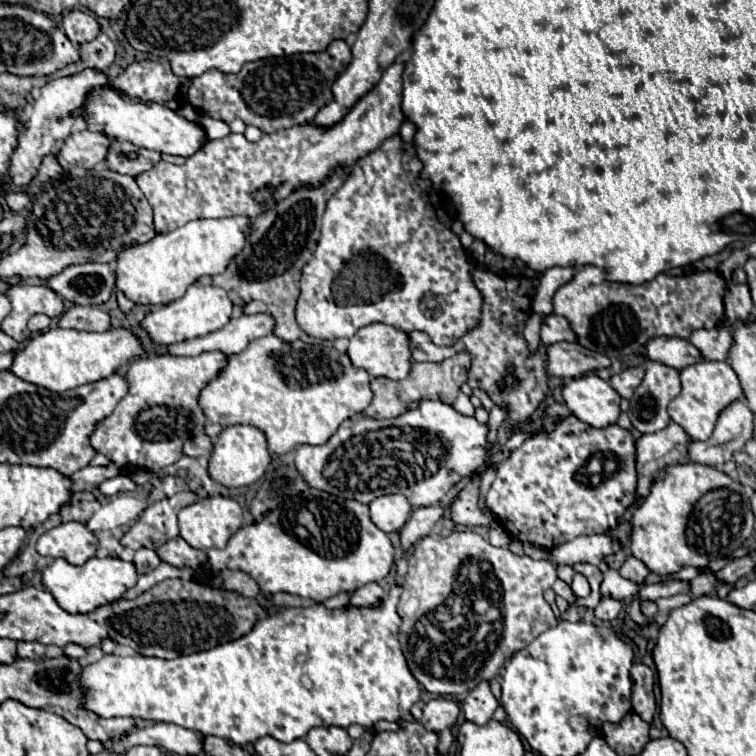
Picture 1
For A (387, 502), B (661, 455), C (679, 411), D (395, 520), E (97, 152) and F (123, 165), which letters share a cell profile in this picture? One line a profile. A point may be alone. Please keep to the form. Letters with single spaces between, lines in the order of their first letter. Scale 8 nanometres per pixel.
A D
B
C
E
F

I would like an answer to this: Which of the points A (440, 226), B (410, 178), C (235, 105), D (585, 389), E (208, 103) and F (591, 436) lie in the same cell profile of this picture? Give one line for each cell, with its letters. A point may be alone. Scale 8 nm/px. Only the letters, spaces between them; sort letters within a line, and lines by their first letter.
A B
C E
D
F

